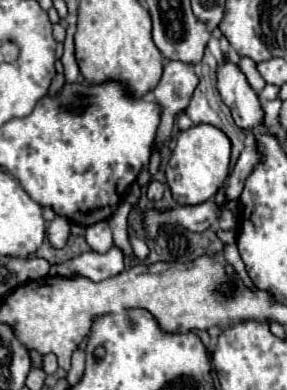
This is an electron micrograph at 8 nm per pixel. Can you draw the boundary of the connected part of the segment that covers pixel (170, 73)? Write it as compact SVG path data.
M171 60L163 67L163 77L157 83L157 87L153 89L153 95L161 107L161 125L157 131L157 141L155 141L153 155L149 162L151 175L155 175L159 169L159 151L163 147L163 143L171 137L177 113L185 111L197 85L199 85L199 79L190 66Z

